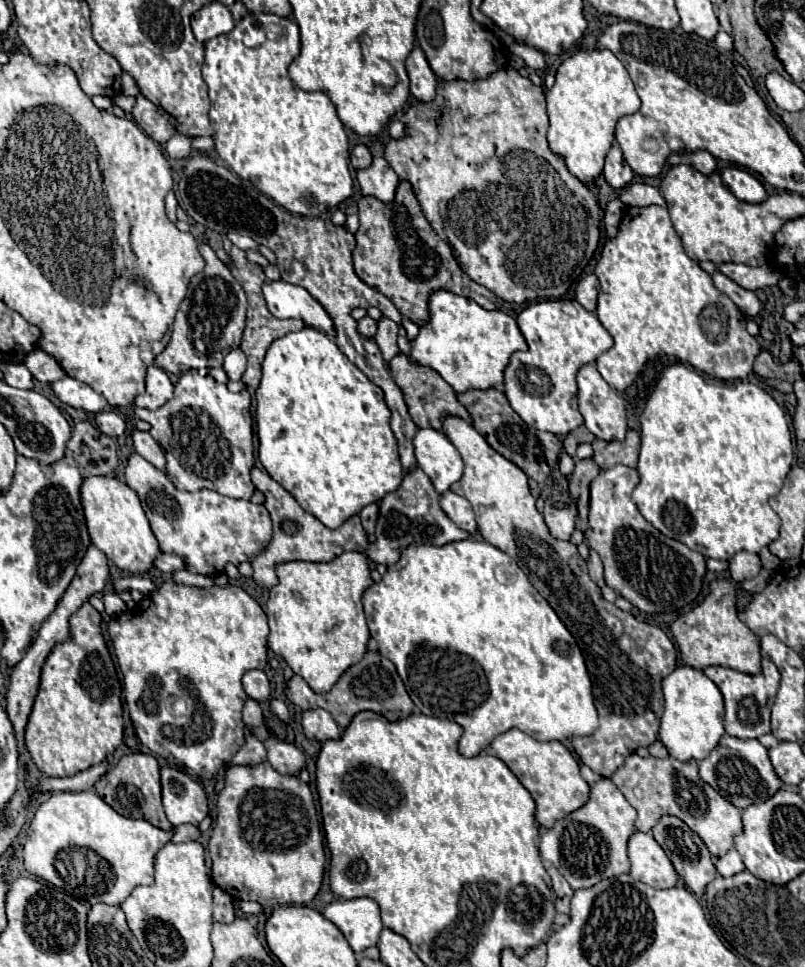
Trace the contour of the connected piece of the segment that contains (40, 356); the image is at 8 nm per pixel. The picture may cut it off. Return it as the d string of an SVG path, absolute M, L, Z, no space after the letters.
M36 348L32 354L28 354L24 364L32 372L32 376L40 382L50 382L52 384L52 382L62 380L62 378L68 376L64 372L64 368L60 366L60 362L54 356L50 356L48 352L40 350L40 348Z

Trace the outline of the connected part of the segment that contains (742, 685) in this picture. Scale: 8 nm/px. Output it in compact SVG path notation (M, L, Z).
M764 656L762 658L762 672L758 674L742 674L732 672L720 666L710 666L704 674L720 688L724 696L724 728L726 734L736 738L760 738L762 734L770 732L770 700L776 696L780 684L780 672L776 664Z

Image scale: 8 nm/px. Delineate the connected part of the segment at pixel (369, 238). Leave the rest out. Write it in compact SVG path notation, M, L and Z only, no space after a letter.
M402 180L396 198L382 202L374 196L362 196L358 200L360 228L356 232L354 270L372 288L388 296L402 316L414 320L418 326L428 322L428 296L434 290L448 290L466 298L474 298L482 308L498 308L496 296L470 280L460 264L454 260L450 244L446 244L426 220L410 182Z

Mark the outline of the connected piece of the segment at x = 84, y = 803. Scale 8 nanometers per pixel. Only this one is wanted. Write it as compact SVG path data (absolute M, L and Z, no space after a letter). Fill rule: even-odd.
M96 790L82 792L56 792L42 802L30 822L28 840L24 844L24 866L30 874L64 888L76 900L88 904L122 904L130 892L140 884L154 884L154 858L158 850L168 844L172 832L154 828L148 820L126 818L110 808Z

